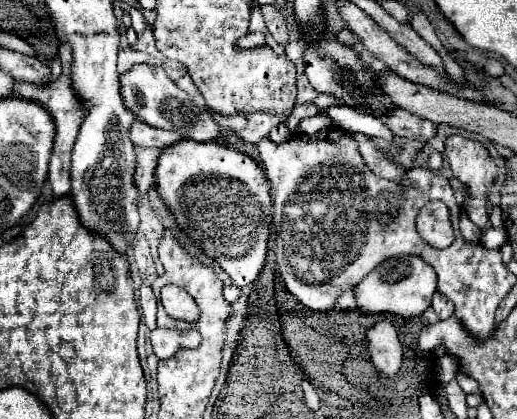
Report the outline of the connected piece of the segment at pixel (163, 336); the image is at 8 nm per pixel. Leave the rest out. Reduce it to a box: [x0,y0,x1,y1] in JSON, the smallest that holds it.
[151,329,199,359]

